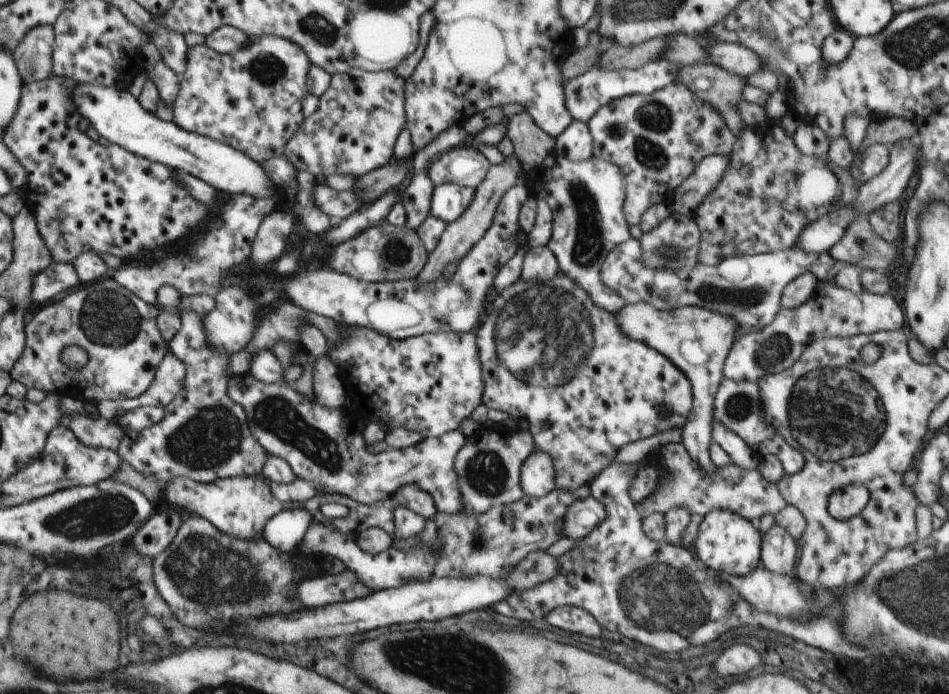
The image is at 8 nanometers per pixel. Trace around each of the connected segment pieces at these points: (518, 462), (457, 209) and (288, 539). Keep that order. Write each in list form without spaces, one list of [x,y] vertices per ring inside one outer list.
[[[503,426],[494,430],[481,427],[467,437],[454,461],[454,470],[458,475],[465,506],[465,510],[460,514],[486,513],[494,507],[519,501],[525,495],[521,485],[521,468],[535,449],[531,432],[520,428],[511,431]]]
[[[444,183],[435,186],[431,200],[431,214],[446,224],[454,222],[469,207],[475,190],[470,187]]]
[[[290,508],[264,525],[263,538],[280,552],[292,555],[298,552],[311,524],[312,517],[307,510]]]

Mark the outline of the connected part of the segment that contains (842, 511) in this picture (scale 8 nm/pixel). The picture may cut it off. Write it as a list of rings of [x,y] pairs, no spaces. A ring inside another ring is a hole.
[[[848,484],[833,491],[828,499],[828,512],[838,520],[848,520],[860,514],[870,498],[864,484]]]

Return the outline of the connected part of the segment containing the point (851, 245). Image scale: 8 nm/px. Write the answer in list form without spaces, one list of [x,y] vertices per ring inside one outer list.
[[[858,215],[848,225],[844,236],[829,250],[829,253],[834,260],[854,265],[860,272],[864,269],[872,269],[884,273],[886,268],[890,268],[898,258],[898,247],[896,248],[894,243],[886,242],[872,230],[869,217]]]

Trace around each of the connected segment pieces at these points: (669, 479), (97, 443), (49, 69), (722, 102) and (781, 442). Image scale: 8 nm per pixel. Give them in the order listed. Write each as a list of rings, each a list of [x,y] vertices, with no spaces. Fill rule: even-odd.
[[[682,443],[664,445],[660,456],[661,462],[667,467],[659,488],[656,487],[651,495],[636,503],[643,517],[652,513],[664,515],[670,509],[684,507],[691,514],[704,517],[711,510],[729,510],[757,523],[765,514],[775,516],[788,505],[777,483],[768,482],[758,470],[747,471],[730,462],[707,475]]]
[[[86,417],[63,418],[64,425],[72,429],[79,439],[89,447],[112,449],[117,451],[122,437],[123,428],[116,422],[104,418],[92,419]]]
[[[50,25],[30,29],[17,44],[12,56],[24,84],[43,81],[53,74],[55,30]]]
[[[696,62],[690,66],[681,66],[681,81],[688,86],[694,81],[690,89],[723,116],[737,138],[745,126],[737,105],[742,101],[746,78],[714,64]]]
[[[723,377],[715,392],[713,417],[728,430],[738,434],[743,441],[746,441],[746,444],[756,455],[761,458],[767,454],[777,456],[784,467],[785,474],[794,474],[803,469],[805,465],[803,454],[794,450],[773,426],[765,422],[761,394],[759,386],[755,382],[735,381]]]

